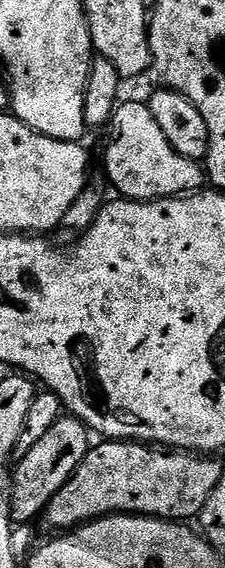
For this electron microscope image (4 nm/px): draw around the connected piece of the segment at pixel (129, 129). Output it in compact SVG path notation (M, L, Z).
M125 99L117 103L116 113L112 115L110 133L112 137L108 140L108 149L104 152L104 168L106 180L109 185L117 188L119 195L126 200L170 200L185 194L195 194L205 187L206 172L197 161L190 158L182 158L166 142L166 134L162 134L162 129L158 122L154 122L154 114L150 114L147 103L136 100Z

